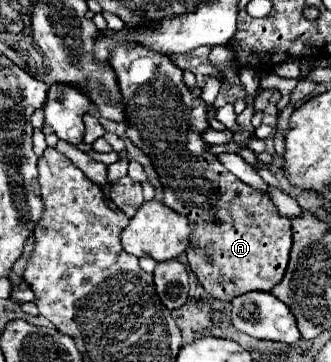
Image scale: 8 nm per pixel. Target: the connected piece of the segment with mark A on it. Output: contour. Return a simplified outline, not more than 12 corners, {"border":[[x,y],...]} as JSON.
{"border":[[112,48],[128,138],[186,216],[212,298],[270,292],[290,222],[206,150],[200,88]]}

